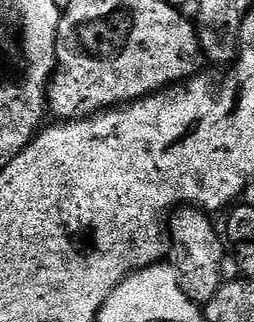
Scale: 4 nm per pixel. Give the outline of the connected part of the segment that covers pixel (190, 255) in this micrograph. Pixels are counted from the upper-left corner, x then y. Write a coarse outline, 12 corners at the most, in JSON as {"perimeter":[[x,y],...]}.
{"perimeter":[[199,207],[167,219],[167,266],[198,305],[221,288],[227,255]]}

